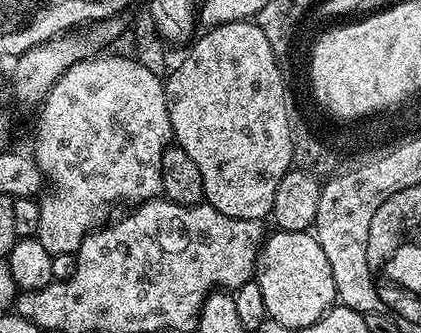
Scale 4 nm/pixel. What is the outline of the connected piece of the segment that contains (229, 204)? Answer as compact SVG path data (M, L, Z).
M253 19L206 28L203 33L189 45L190 53L175 66L174 73L164 80L172 140L196 162L200 178L204 178L205 203L220 210L220 214L228 214L228 218L265 221L274 210L276 186L294 163L292 132L284 108L284 78L271 57L268 37Z

